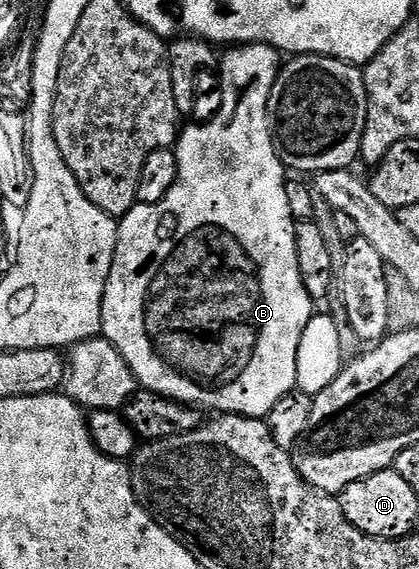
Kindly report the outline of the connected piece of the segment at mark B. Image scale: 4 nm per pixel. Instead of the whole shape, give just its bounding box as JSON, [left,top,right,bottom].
[102,45,314,418]

